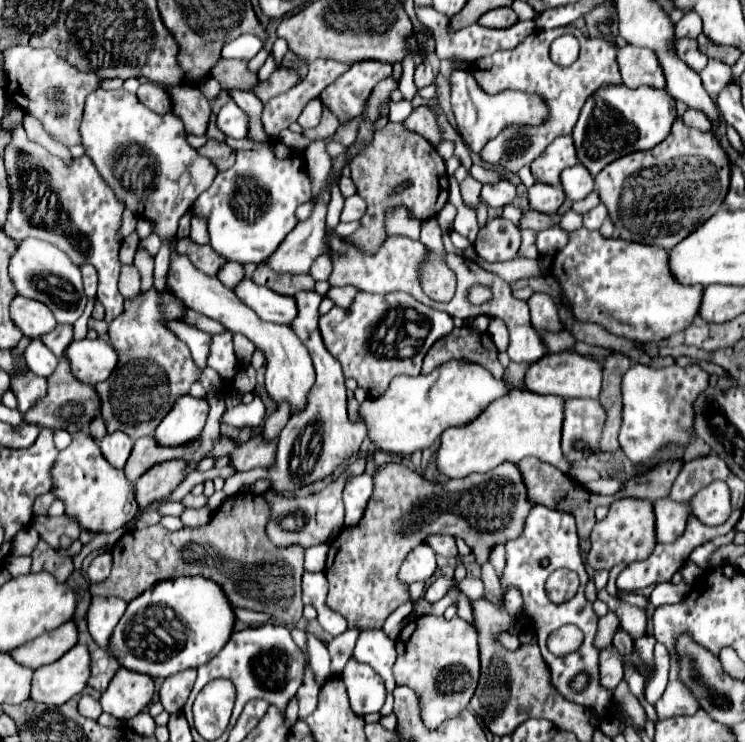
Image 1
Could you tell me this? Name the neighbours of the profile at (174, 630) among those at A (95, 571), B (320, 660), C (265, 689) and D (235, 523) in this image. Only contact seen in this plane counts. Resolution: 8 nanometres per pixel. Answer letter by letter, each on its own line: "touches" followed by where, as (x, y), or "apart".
A: apart
B: apart
C: touches (218, 653)
D: touches (188, 576)

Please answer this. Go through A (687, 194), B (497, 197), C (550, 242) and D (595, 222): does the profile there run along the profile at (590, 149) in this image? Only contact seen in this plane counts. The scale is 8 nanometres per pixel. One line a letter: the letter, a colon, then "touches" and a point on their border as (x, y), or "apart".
A: touches (639, 150)
B: apart
C: apart
D: apart

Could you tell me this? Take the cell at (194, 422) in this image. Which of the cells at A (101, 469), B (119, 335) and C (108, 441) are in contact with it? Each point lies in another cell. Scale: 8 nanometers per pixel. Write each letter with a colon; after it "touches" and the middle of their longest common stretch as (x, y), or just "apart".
A: apart
B: touches (167, 412)
C: apart

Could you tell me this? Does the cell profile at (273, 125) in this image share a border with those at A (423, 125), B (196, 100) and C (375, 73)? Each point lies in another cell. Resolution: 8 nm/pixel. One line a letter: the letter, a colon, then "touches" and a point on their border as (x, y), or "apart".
A: apart
B: apart
C: touches (335, 80)

